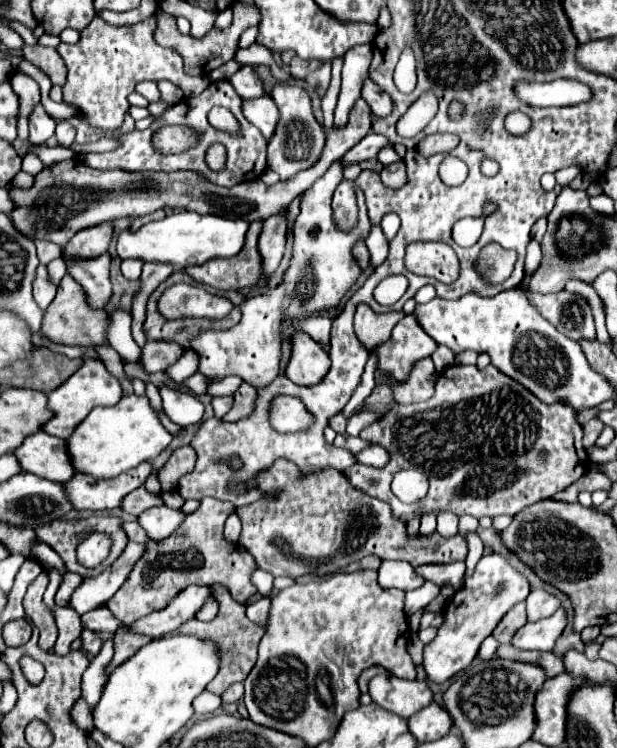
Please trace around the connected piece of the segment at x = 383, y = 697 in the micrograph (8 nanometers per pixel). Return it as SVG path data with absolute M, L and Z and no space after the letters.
M391 673L369 681L369 695L377 705L403 719L409 719L433 701L433 693L425 681L405 681Z

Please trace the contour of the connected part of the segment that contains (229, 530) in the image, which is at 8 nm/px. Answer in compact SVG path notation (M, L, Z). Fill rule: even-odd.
M231 513L231 515L227 517L227 521L225 521L225 535L227 535L227 541L237 543L239 531L241 531L241 521L239 521L237 513Z

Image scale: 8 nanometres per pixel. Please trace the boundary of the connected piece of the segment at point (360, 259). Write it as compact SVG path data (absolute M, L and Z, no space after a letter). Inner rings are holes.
M357 241L355 243L355 247L353 247L353 257L355 257L355 261L357 261L357 265L359 267L367 267L369 265L369 251L367 251L367 247L365 247L365 241Z

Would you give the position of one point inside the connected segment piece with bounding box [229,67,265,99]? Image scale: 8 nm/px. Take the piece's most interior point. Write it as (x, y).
(248, 85)

